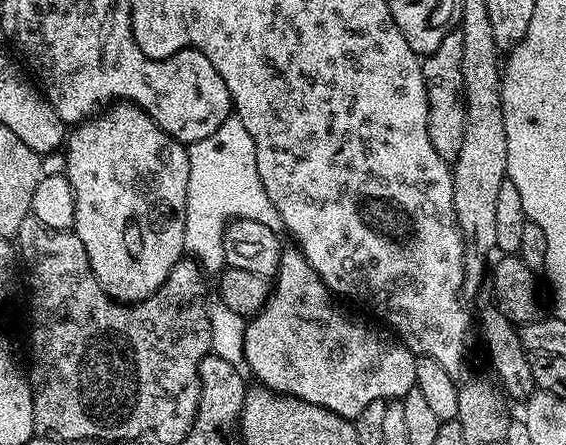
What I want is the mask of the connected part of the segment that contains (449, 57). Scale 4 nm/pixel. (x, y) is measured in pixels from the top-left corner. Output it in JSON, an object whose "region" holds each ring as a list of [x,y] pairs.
{"region":[[[452,32],[445,36],[441,48],[437,52],[428,54],[422,59],[423,77],[427,80],[427,103],[429,104],[429,140],[433,140],[433,149],[441,160],[449,164],[455,163],[457,156],[461,156],[461,143],[465,140],[465,112],[463,105],[463,76],[461,74],[461,54],[463,52],[462,33]]]}

